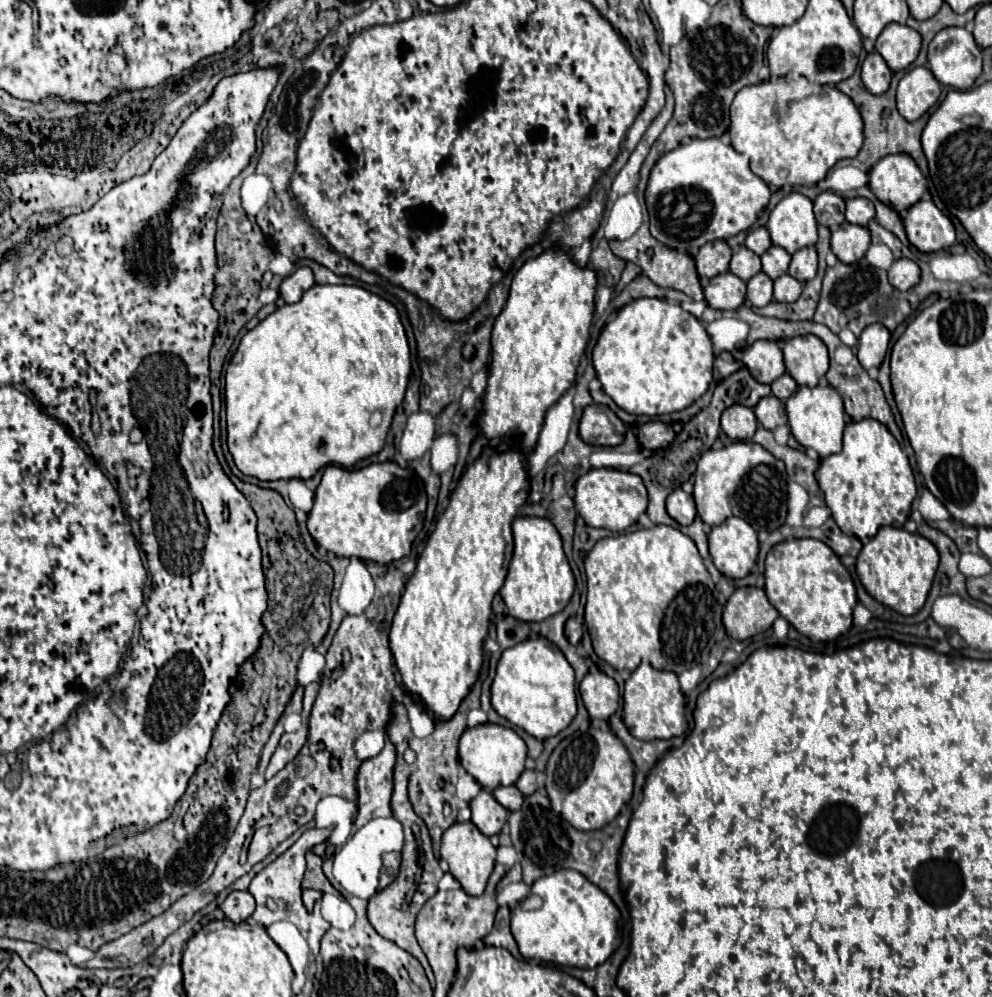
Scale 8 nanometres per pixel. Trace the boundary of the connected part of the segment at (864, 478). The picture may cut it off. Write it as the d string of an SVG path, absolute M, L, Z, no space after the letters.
M878 420L850 422L844 428L842 452L820 462L816 480L840 530L856 536L860 542L872 538L880 526L902 528L910 516L912 500L916 498L916 482L908 456Z

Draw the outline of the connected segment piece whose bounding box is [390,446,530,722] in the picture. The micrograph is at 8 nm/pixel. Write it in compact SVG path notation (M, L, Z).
M484 446L482 454L474 460L474 464L460 478L456 490L450 494L448 508L438 518L434 532L418 558L416 570L406 582L390 628L390 650L406 694L416 696L420 704L432 712L434 720L450 720L478 680L484 664L482 644L490 626L490 606L506 580L514 550L512 520L524 504L528 492L530 478L526 472L526 456L522 452L494 452L494 448Z

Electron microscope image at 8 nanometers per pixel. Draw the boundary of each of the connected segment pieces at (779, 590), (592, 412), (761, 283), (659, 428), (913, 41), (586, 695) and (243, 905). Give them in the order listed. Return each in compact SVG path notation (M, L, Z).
M802 538L776 544L766 556L764 578L770 604L812 642L830 642L850 630L852 610L858 602L856 588L850 572L824 542Z
M590 404L580 418L580 438L590 446L618 446L624 440L624 424L608 406Z
M760 272L746 282L746 298L752 306L766 306L772 302L772 280Z
M658 420L646 422L638 428L638 440L640 440L642 448L646 448L646 450L668 448L670 442L674 440L674 430L672 430L672 426L658 422Z
M888 24L880 32L874 50L884 58L892 72L898 72L916 60L920 52L920 42L922 38L910 26Z
M590 672L584 676L584 680L580 682L580 696L590 718L600 720L608 720L620 704L618 684L602 672Z
M230 892L228 898L224 900L224 904L220 906L222 912L226 914L228 920L232 922L244 922L246 918L252 916L254 912L254 898L250 892Z

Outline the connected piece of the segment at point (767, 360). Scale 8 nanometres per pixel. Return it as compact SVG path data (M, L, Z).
M756 340L744 350L742 362L750 370L750 374L762 384L772 384L778 376L786 372L782 350L774 340Z

